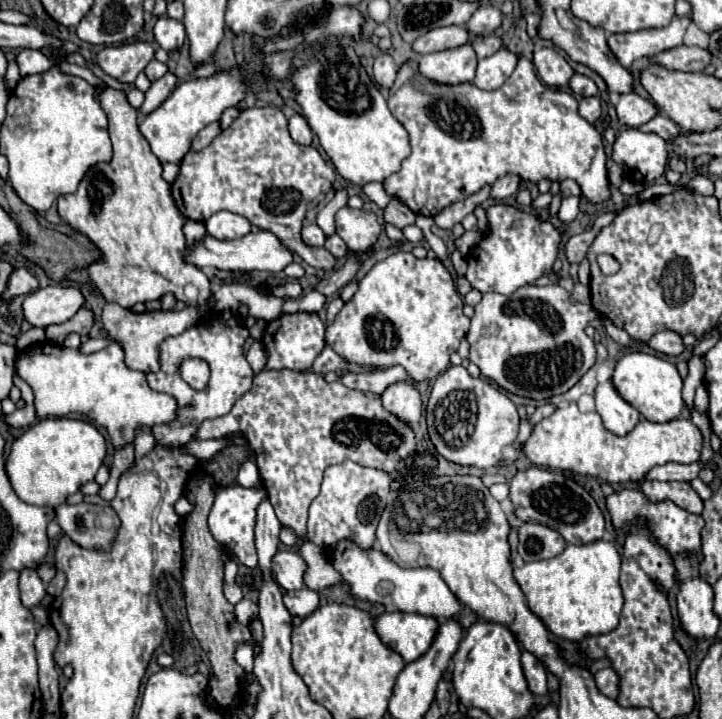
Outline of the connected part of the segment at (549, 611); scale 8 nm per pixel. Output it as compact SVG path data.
M591 542L591 544L581 544L573 546L569 544L563 554L549 558L549 560L537 560L537 562L525 562L521 566L513 568L513 578L523 590L527 598L527 606L531 612L545 624L545 628L563 640L579 642L587 636L595 634L609 634L617 628L619 624L619 614L623 608L623 594L619 588L619 572L621 572L621 556L615 548L613 542Z

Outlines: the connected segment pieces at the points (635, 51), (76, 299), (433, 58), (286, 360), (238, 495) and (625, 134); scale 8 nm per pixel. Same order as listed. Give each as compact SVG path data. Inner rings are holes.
M673 18L673 22L659 30L639 30L629 34L609 34L607 46L619 60L623 68L631 68L631 64L639 58L651 58L663 50L675 48L683 44L683 34L691 24L689 18Z
M47 286L25 296L23 318L31 326L61 324L83 306L83 294L73 286Z
M467 42L463 46L425 54L419 58L419 70L423 76L441 84L463 84L475 78L477 54Z
M297 312L297 314L283 314L275 320L271 320L263 332L263 342L269 354L267 370L309 370L313 366L313 360L319 356L319 352L326 346L325 323L317 314Z
M227 486L223 490L217 490L215 502L213 502L213 508L211 508L211 514L209 514L211 534L245 568L255 568L257 566L257 552L255 552L253 530L255 530L255 508L259 506L259 500L263 500L263 496L265 496L263 488Z
M627 128L617 136L611 158L623 168L625 180L651 184L663 176L669 150L659 134L645 134L637 128Z

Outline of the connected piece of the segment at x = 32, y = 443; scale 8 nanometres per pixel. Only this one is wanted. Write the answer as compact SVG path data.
M45 418L15 438L5 460L5 472L23 502L57 508L67 496L75 494L83 484L95 478L103 458L105 438L95 426L71 418Z

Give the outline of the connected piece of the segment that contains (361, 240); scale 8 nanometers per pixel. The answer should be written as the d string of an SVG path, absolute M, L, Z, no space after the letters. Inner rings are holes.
M349 206L337 212L335 222L337 234L343 238L351 252L363 252L363 248L371 248L381 232L375 214L365 210L353 210Z

